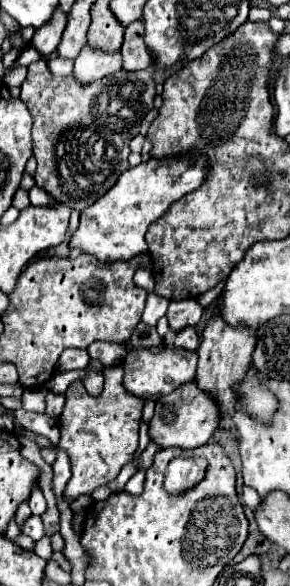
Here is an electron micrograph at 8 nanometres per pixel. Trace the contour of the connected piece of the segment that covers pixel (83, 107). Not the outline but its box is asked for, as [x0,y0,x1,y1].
[19,60,157,212]

